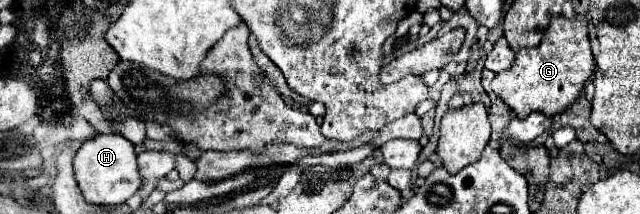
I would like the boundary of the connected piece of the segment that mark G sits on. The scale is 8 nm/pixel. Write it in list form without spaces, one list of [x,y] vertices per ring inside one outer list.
[[[552,16],[540,44],[536,48],[520,48],[514,64],[496,74],[492,80],[492,90],[516,112],[518,118],[526,118],[530,112],[556,116],[578,98],[578,94],[584,90],[582,84],[594,74],[594,68],[596,62],[590,50],[586,16]]]

